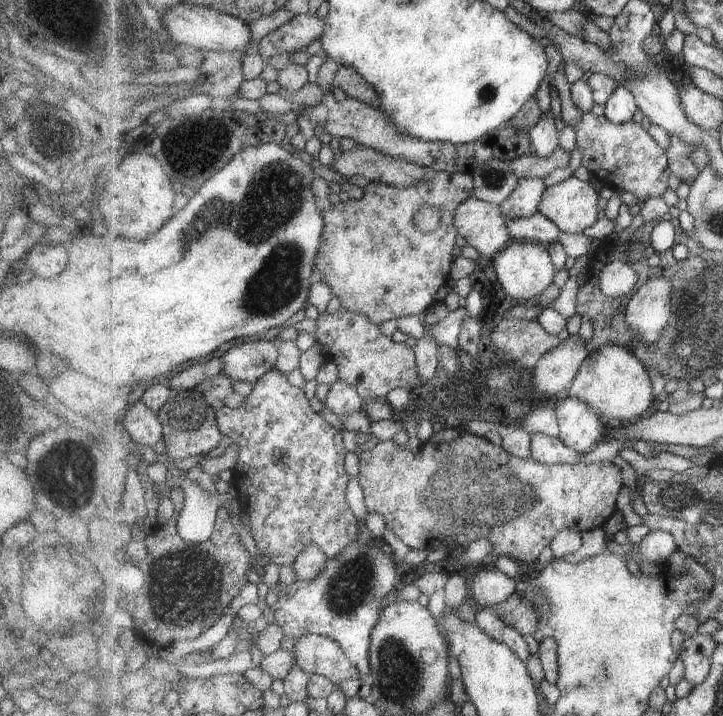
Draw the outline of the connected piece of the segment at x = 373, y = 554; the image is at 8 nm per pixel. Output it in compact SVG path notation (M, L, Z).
M355 539L337 558L329 558L325 570L315 580L297 579L293 584L281 586L277 591L278 599L271 610L275 617L275 624L285 632L285 636L298 640L308 634L328 636L336 640L348 654L349 660L359 669L362 677L368 679L371 673L370 648L372 632L381 620L381 612L388 600L394 597L403 584L396 558L389 556L377 544L365 544Z

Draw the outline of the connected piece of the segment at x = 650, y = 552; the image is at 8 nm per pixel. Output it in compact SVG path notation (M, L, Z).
M650 531L638 545L641 560L649 564L667 562L668 558L677 551L676 537L667 531Z

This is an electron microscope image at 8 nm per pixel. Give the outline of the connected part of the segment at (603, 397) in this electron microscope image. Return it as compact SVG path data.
M607 344L599 350L591 350L580 374L572 382L566 396L581 398L600 416L617 418L621 422L633 422L649 414L655 404L647 367L631 349L619 344Z

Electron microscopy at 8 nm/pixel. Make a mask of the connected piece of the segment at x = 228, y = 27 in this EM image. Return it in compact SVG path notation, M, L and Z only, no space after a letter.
M183 1L181 4L169 8L162 15L165 34L175 44L184 46L184 49L187 50L199 49L205 51L205 53L208 51L233 52L248 48L249 44L252 44L253 31L248 21L209 7Z

